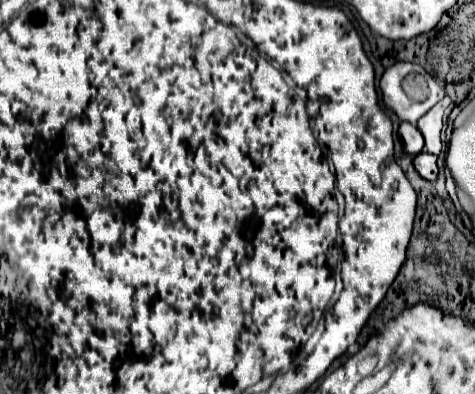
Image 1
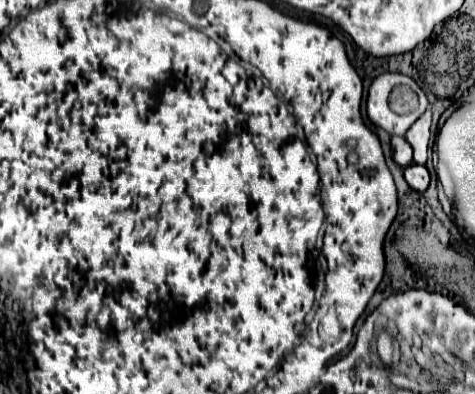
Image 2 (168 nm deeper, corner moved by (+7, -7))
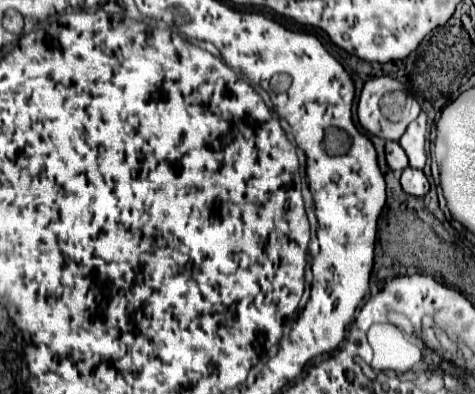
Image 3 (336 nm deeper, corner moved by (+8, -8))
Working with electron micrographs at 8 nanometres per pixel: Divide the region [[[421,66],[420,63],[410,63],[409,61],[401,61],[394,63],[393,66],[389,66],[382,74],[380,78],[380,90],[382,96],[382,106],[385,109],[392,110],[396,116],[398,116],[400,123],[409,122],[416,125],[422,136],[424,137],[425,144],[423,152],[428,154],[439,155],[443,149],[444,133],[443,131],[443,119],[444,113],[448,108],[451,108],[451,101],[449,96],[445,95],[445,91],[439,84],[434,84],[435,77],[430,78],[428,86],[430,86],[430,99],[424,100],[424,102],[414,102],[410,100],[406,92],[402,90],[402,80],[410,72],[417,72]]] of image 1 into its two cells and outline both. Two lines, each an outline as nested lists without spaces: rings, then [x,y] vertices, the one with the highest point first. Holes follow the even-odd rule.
[[[409,61],[397,62],[393,66],[389,66],[380,78],[381,104],[385,109],[390,108],[398,116],[400,123],[409,122],[415,125],[430,108],[445,98],[445,91],[442,87],[439,84],[434,84],[435,77],[430,78],[428,83],[430,99],[424,100],[424,102],[414,102],[408,98],[406,92],[402,90],[402,80],[410,72],[417,72],[420,66],[420,63],[410,63]]]
[[[445,95],[440,103],[436,103],[433,108],[430,108],[415,124],[425,140],[423,152],[433,155],[441,154],[444,142],[442,118],[448,108],[451,108],[451,101],[449,96]]]

